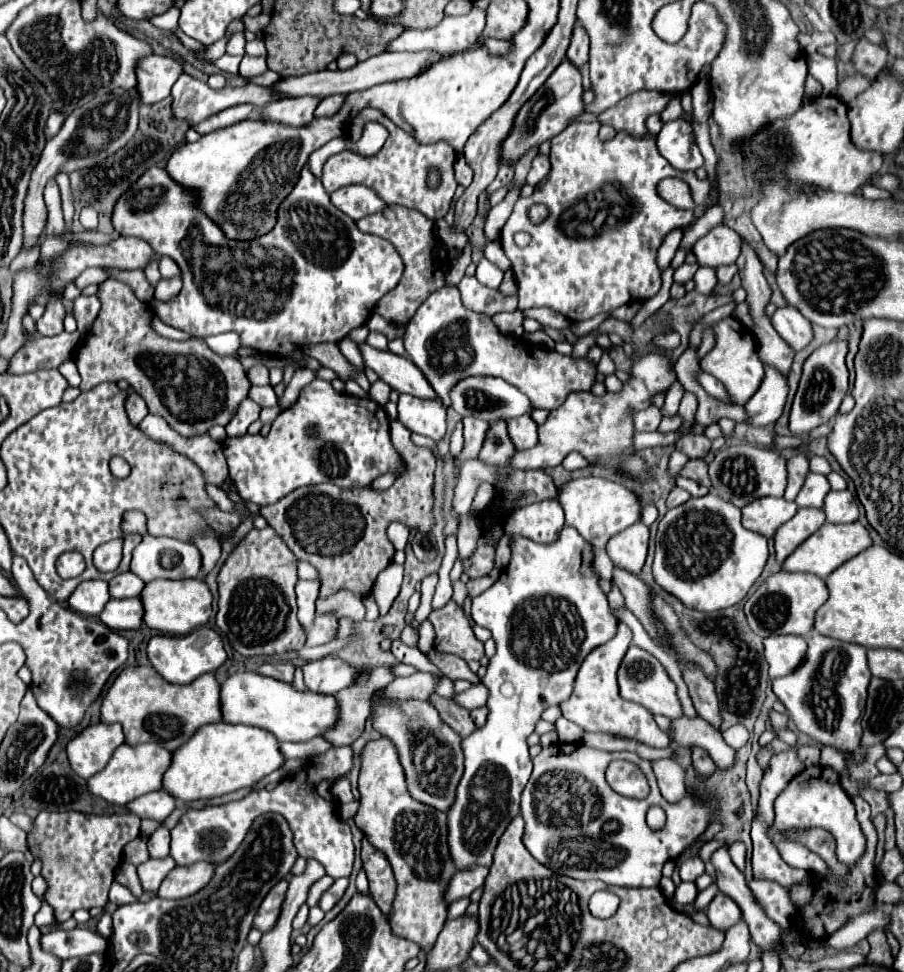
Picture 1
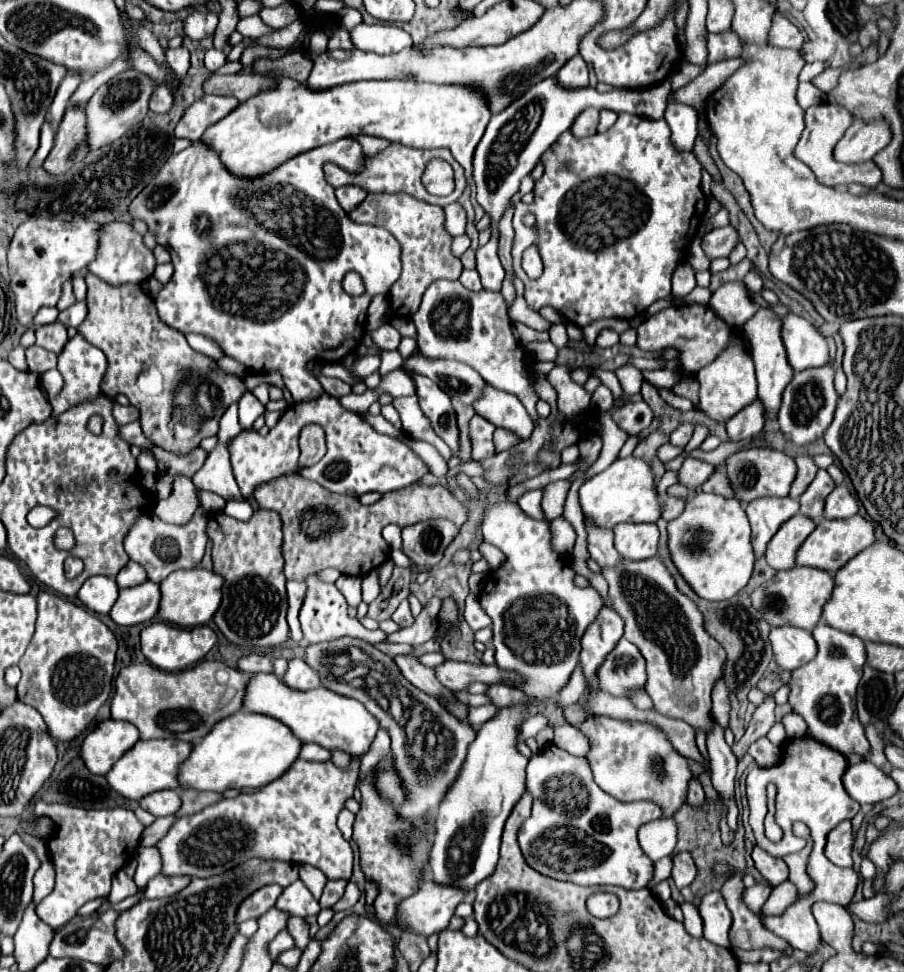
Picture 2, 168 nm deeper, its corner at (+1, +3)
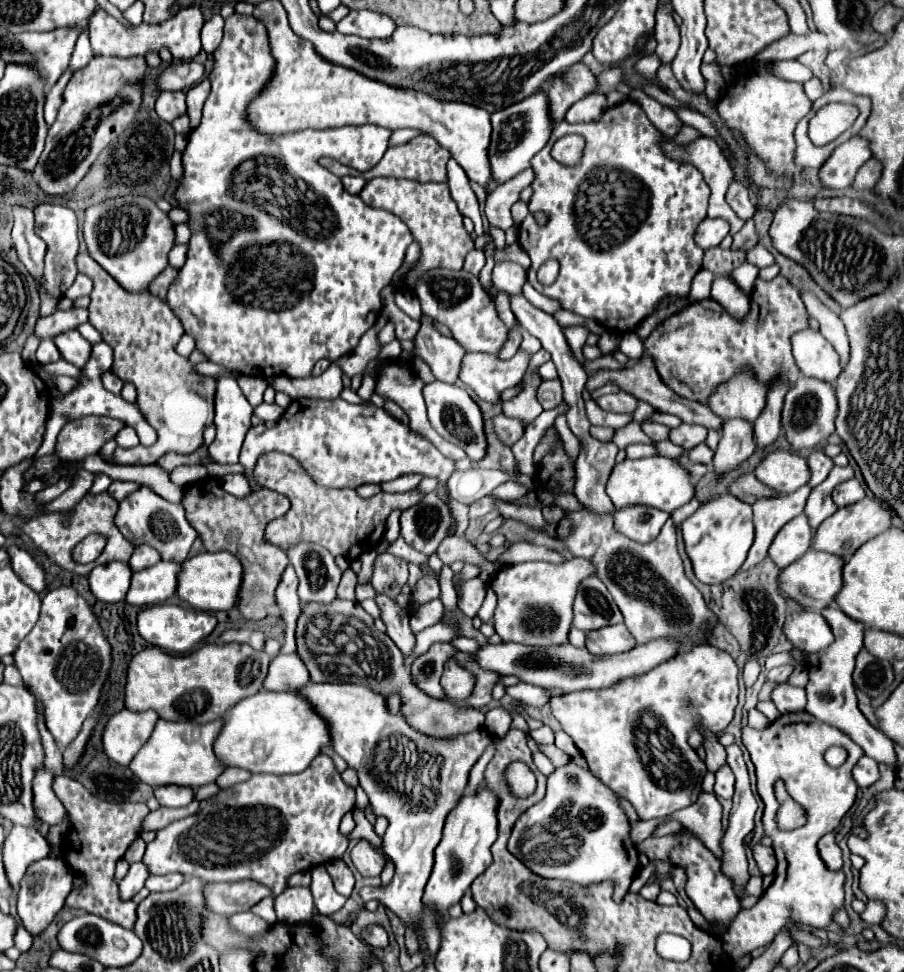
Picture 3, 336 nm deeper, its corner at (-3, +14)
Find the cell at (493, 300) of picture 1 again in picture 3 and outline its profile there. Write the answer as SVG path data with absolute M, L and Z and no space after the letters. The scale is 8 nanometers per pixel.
M474 248L472 252L468 252L468 256L464 260L464 270L470 272L470 274L474 274L474 276L478 276L480 270L482 270L482 266L484 266L484 254L482 254L482 250Z

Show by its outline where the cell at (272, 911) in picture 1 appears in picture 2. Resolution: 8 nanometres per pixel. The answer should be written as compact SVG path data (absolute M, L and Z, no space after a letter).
M266 885L262 889L258 889L256 893L252 893L240 907L236 913L236 923L248 921L248 919L260 919L260 915L264 915L264 911L272 909L278 895L282 893L280 885Z

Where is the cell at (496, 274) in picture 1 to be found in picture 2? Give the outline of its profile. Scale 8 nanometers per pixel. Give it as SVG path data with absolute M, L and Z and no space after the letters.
M556 77L544 79L536 87L528 89L520 99L510 103L504 111L494 115L486 127L482 141L474 153L474 183L476 183L476 199L492 215L492 239L476 251L476 271L480 275L482 287L488 291L500 291L504 281L504 267L500 265L496 247L498 247L498 231L496 223L506 209L510 197L518 191L522 177L526 177L540 161L542 153L566 131L572 127L574 119L588 107L594 109L612 109L616 113L626 111L646 119L662 119L666 109L666 97L670 93L670 79L658 83L648 89L614 89L608 93L598 93L592 87L562 87Z

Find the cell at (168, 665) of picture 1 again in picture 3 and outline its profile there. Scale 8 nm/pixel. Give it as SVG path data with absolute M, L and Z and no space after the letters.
M156 604L156 606L148 606L142 608L138 612L138 632L140 636L152 644L158 646L160 650L168 652L168 654L186 654L190 650L194 650L216 626L216 618L208 612L198 612L192 608L184 608L178 604Z

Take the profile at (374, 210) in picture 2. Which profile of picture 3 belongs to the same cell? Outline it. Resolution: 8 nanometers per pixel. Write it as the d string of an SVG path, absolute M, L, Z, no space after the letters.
M372 178L360 192L362 200L368 206L382 208L388 212L394 212L412 232L414 240L422 248L422 258L416 264L416 268L406 276L406 284L412 286L412 282L418 278L418 274L430 270L430 268L450 268L450 270L462 270L464 256L474 248L474 242L470 234L462 226L462 214L456 208L456 202L450 196L448 184L436 184L436 182L414 182L414 180L396 180L396 178Z

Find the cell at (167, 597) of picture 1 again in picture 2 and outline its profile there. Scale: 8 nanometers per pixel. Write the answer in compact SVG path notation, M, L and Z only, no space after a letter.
M188 569L188 571L174 571L172 575L168 575L162 583L160 583L160 609L158 609L158 617L166 623L178 625L178 627L198 627L198 625L206 625L222 599L222 583L224 579L220 575L216 575L214 571L206 571L206 569Z

